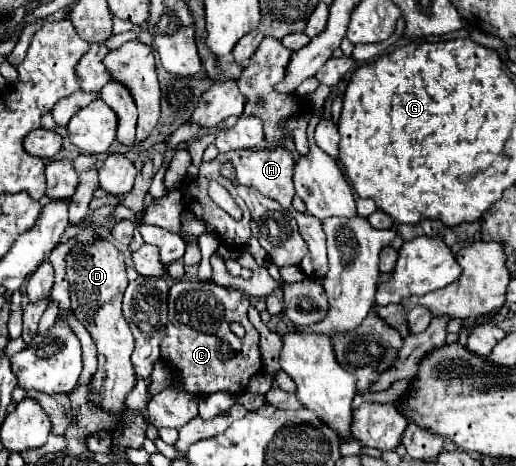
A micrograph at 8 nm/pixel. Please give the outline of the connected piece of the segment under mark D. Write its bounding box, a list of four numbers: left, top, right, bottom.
[66,236,136,412]

